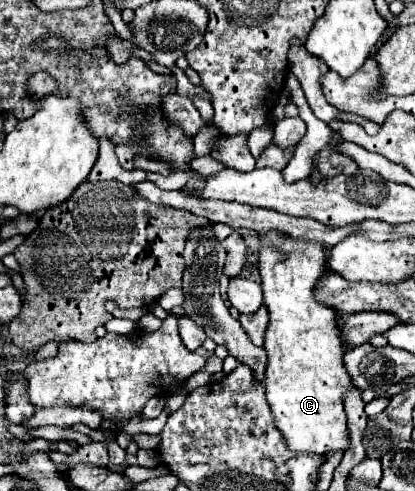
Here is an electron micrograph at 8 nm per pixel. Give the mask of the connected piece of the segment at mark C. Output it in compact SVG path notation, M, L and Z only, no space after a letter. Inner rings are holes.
M278 231L262 233L260 241L262 241L260 277L262 277L264 303L270 313L270 325L268 325L266 339L264 339L264 349L268 353L264 387L266 387L266 401L274 415L274 425L282 433L290 451L312 451L318 455L328 455L332 451L344 453L350 449L350 433L346 427L344 399L346 399L348 389L352 389L352 383L342 363L344 345L338 335L336 311L326 305L320 305L314 299L314 285L324 273L326 247L320 241L292 239ZM282 253L288 255L286 261L280 261Z

